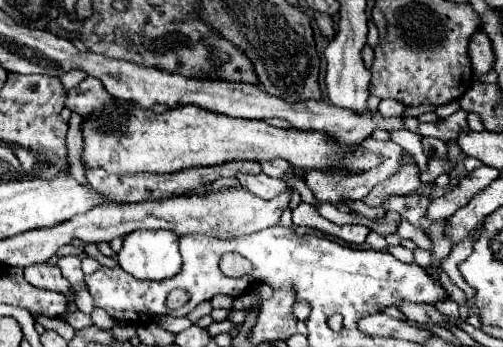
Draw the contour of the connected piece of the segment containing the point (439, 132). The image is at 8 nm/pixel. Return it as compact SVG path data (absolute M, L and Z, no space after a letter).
M461 108L455 114L447 116L445 120L439 120L437 124L419 124L417 134L423 138L427 138L427 136L441 138L447 142L447 140L455 140L457 134L465 128L467 128L467 112Z

